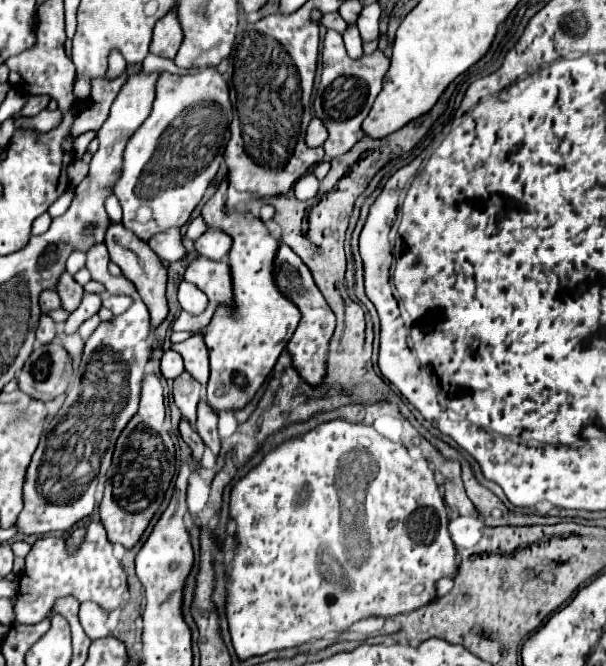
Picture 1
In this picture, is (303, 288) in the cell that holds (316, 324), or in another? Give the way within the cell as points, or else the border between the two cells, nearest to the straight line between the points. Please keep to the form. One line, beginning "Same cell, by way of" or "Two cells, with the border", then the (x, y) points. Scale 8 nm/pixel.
Same cell, by way of (317, 323), (311, 314)

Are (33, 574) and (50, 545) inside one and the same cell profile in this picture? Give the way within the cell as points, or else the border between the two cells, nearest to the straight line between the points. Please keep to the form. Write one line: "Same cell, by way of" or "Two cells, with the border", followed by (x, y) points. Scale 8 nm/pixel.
Same cell, by way of (42, 558)

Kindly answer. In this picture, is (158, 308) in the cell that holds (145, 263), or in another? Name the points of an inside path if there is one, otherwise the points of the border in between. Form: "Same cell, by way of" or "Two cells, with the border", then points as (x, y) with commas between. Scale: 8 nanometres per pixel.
Same cell, by way of (158, 307)

